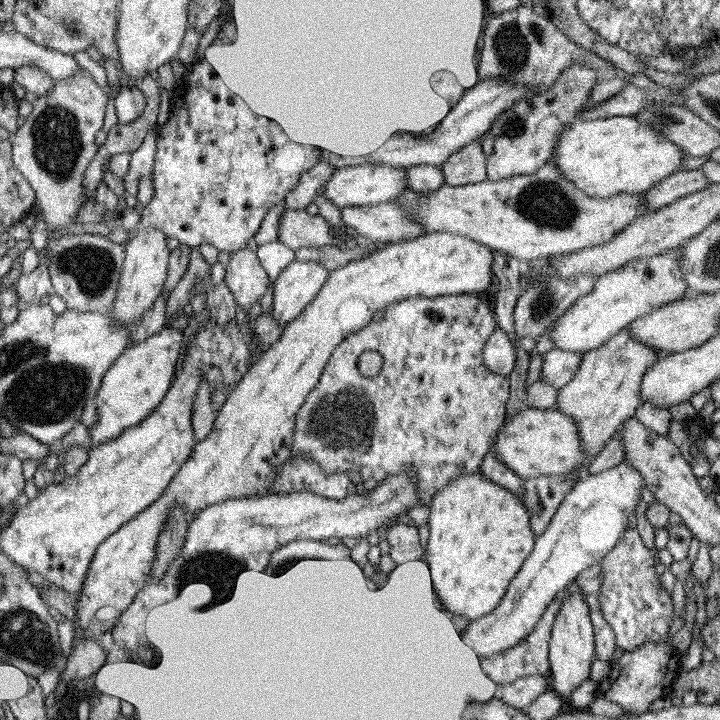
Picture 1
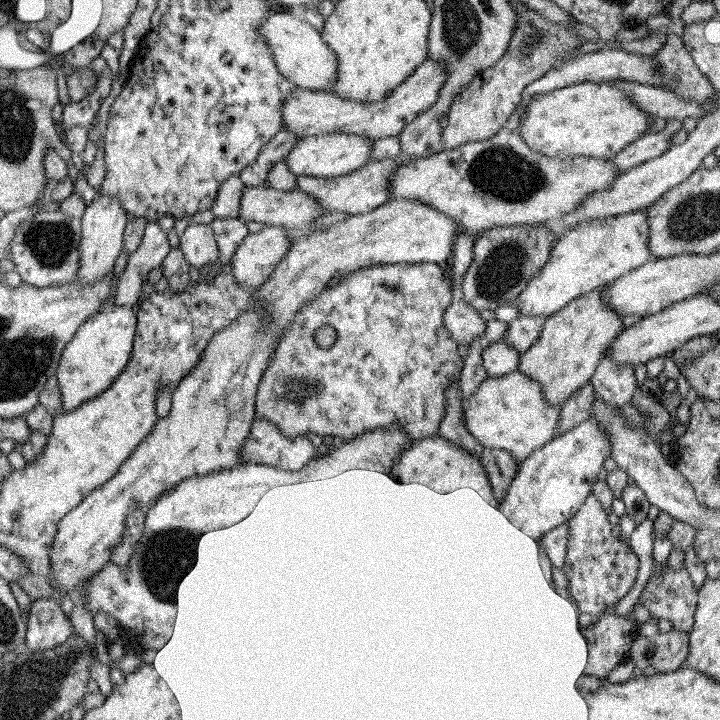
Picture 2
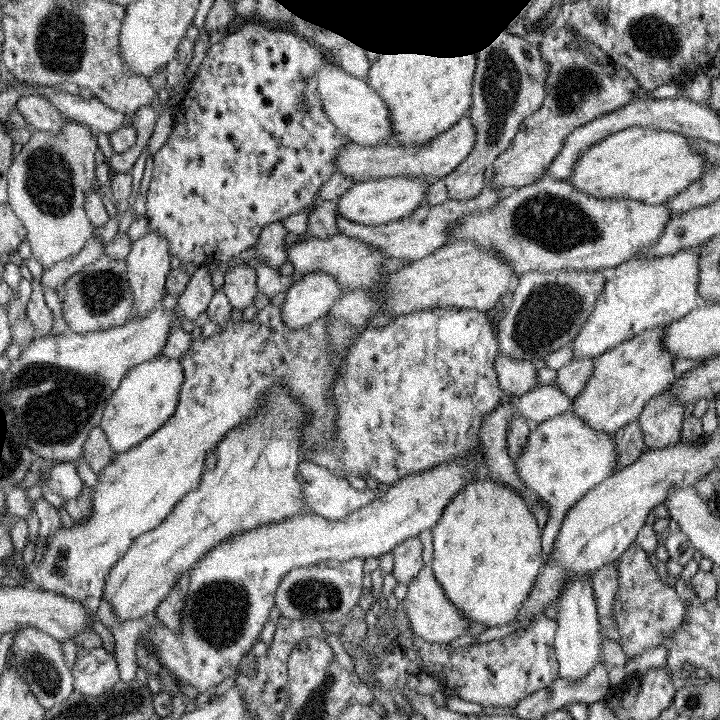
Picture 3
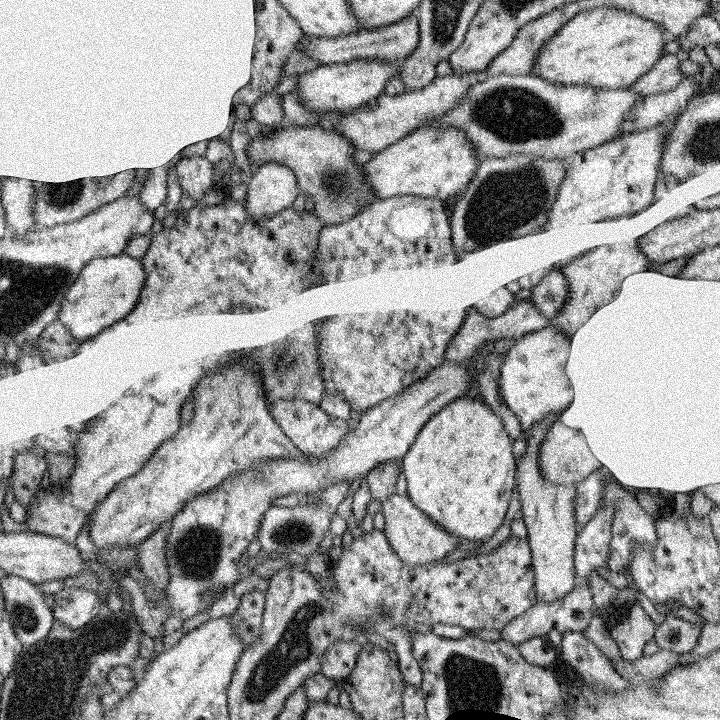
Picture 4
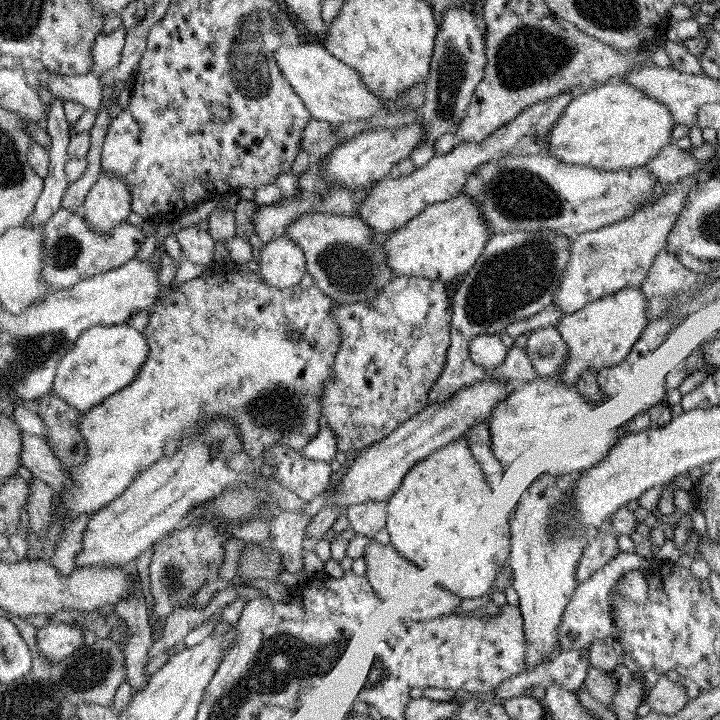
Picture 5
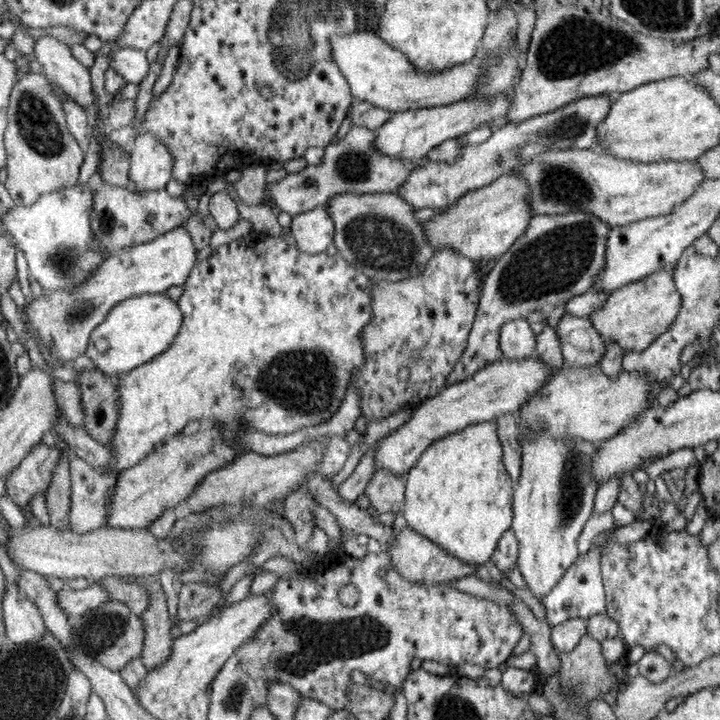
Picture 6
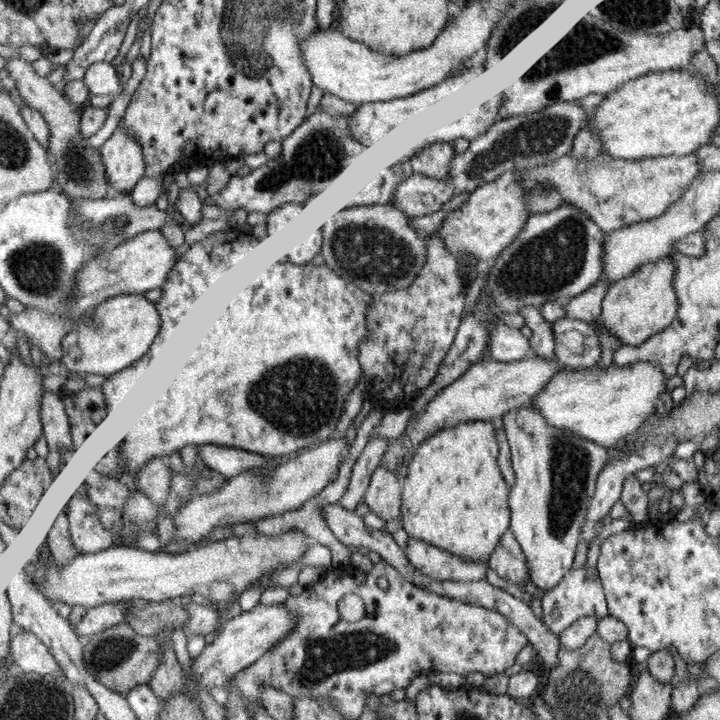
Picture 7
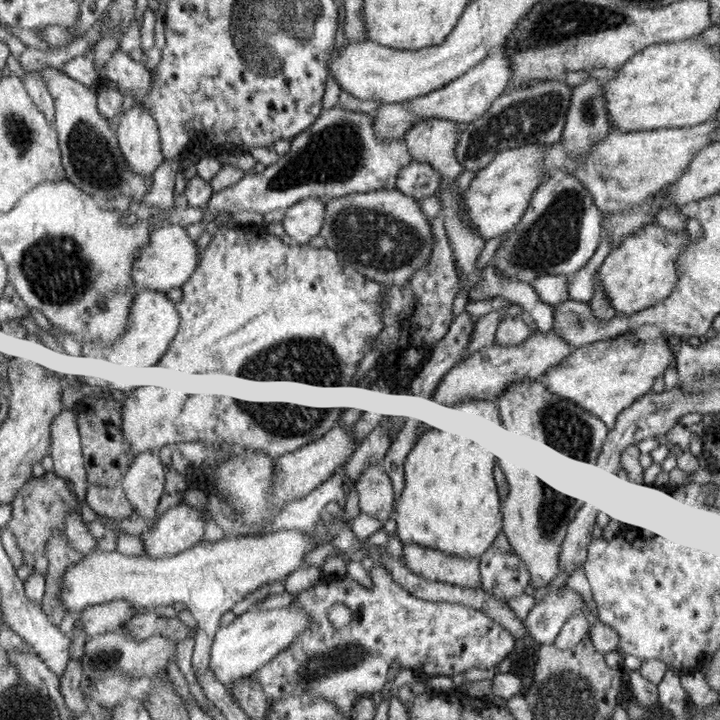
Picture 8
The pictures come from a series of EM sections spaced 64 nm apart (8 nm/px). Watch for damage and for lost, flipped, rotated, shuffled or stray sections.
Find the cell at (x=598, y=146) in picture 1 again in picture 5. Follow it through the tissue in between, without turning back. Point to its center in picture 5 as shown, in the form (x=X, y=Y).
(x=616, y=127)

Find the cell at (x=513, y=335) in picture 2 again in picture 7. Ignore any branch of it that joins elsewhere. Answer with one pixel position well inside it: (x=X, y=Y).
(x=578, y=347)

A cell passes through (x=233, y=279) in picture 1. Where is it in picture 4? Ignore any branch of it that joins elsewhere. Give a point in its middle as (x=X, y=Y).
(x=195, y=175)

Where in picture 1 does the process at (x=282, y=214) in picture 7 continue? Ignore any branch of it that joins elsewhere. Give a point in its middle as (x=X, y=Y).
(x=295, y=289)

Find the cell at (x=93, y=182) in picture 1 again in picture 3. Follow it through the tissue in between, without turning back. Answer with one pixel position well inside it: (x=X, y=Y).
(x=145, y=120)

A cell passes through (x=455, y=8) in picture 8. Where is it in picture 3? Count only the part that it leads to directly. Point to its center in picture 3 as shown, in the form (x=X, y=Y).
(x=427, y=75)

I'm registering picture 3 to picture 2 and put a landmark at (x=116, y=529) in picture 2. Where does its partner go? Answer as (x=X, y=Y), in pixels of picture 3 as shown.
(x=159, y=578)

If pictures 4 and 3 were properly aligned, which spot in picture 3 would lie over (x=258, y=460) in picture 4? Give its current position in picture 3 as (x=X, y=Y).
(x=284, y=519)

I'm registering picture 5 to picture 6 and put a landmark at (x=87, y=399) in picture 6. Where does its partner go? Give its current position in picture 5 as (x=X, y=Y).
(x=63, y=432)

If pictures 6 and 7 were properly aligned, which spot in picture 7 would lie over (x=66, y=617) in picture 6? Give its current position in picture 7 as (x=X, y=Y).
(x=69, y=642)

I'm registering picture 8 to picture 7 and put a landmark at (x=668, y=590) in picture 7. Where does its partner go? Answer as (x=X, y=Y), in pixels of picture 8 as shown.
(x=656, y=597)

